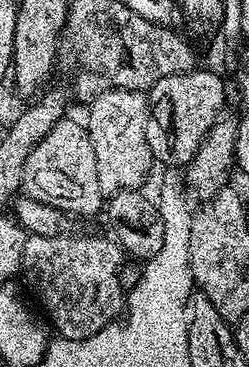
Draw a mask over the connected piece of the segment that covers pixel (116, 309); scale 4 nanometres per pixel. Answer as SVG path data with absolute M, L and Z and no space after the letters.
M32 233L24 244L22 276L27 276L60 338L84 341L124 312L125 285L123 289L119 272L125 254L118 241L107 237L50 237Z

